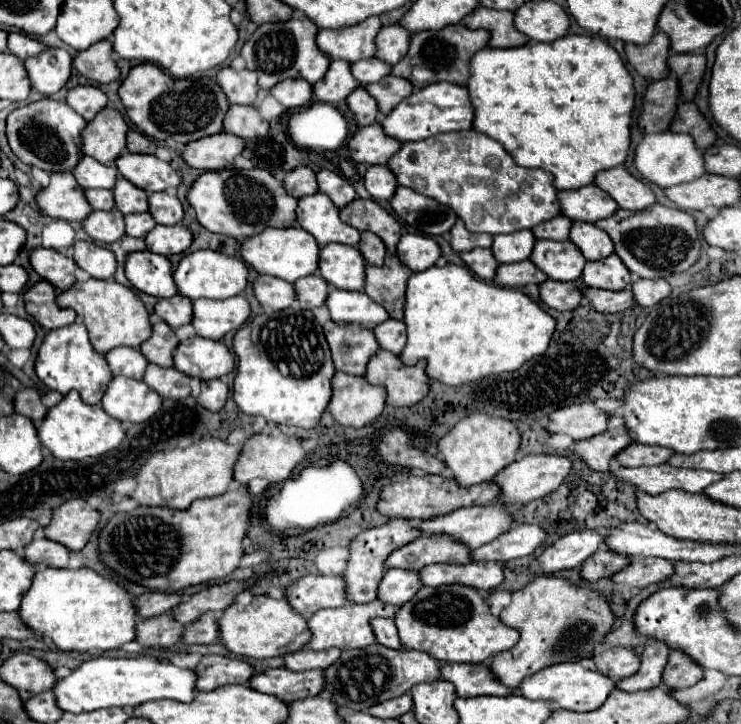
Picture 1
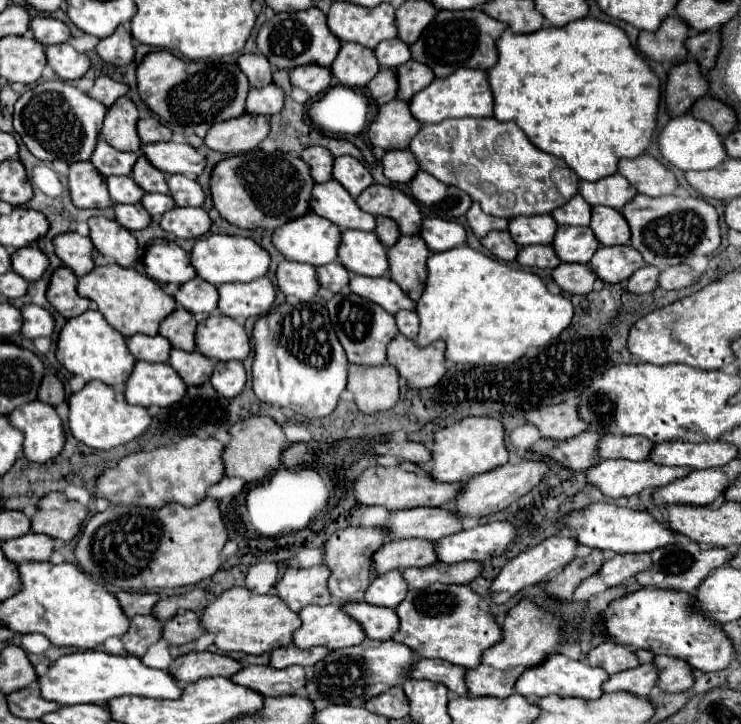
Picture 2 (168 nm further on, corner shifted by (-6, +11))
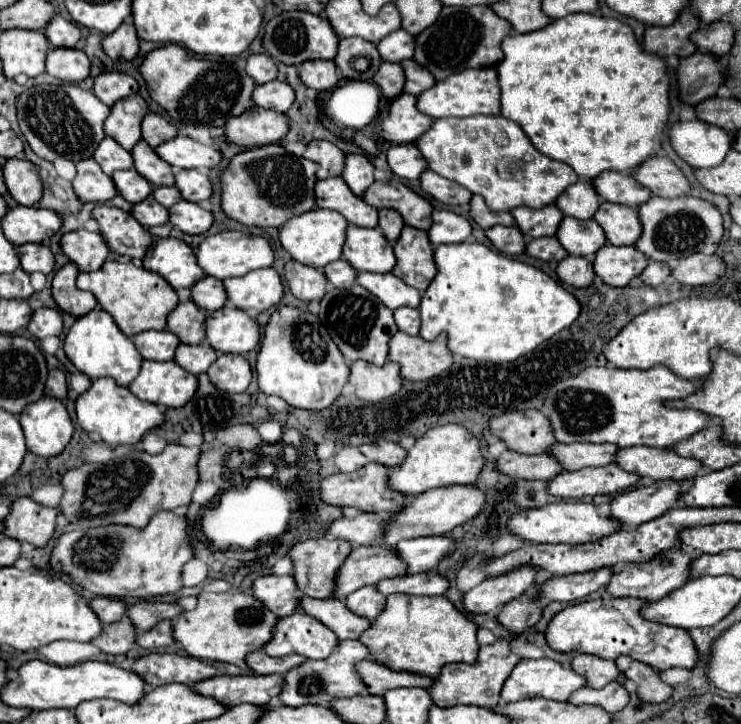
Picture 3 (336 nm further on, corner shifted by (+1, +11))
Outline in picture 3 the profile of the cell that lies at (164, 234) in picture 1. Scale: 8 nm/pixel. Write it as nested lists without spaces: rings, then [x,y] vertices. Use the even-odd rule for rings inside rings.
[[[181,200],[173,204],[173,208],[169,208],[169,224],[185,234],[203,234],[209,230],[211,222],[211,212],[203,210],[199,204]]]

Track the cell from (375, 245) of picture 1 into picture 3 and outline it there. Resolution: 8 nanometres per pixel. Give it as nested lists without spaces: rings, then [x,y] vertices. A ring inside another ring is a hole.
[[[381,210],[379,212],[379,228],[383,232],[383,236],[395,244],[395,240],[399,238],[401,234],[401,228],[403,228],[403,220],[399,216],[399,212],[393,212],[393,210]]]

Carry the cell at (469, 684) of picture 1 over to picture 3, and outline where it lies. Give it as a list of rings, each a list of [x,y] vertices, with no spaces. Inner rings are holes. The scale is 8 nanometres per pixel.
[[[373,660],[359,662],[357,672],[367,684],[369,694],[375,694],[375,696],[383,696],[391,688],[401,688],[401,686],[429,688],[429,684],[433,684],[433,678],[417,676],[413,672],[393,672],[393,668],[385,668],[383,664],[377,664]]]

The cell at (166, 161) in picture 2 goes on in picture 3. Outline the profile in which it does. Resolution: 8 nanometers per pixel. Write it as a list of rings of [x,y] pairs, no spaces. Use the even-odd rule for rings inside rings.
[[[177,136],[173,140],[167,140],[165,144],[159,144],[155,148],[157,156],[165,160],[173,168],[183,170],[209,170],[219,164],[221,154],[213,146],[205,146],[201,142],[195,142],[187,136]]]

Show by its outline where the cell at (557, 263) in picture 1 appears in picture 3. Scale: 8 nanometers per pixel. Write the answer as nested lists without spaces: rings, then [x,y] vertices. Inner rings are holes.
[[[563,218],[555,236],[571,256],[593,256],[605,244],[605,232],[595,220]]]

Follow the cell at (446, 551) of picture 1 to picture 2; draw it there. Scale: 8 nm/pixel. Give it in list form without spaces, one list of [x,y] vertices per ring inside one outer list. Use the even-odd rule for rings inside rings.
[[[392,540],[380,546],[372,554],[372,564],[378,576],[390,570],[404,570],[404,568],[424,568],[432,566],[436,556],[432,556],[432,542],[426,540]]]

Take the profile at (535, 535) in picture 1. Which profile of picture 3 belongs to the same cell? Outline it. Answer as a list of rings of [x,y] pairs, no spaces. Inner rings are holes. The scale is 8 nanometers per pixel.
[[[421,536],[417,540],[401,540],[399,556],[407,562],[407,574],[433,570],[447,554],[457,548],[457,540],[449,536]]]

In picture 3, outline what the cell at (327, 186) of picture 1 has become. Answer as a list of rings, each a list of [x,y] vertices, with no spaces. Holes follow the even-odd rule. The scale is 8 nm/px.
[[[347,154],[341,178],[355,196],[361,196],[373,184],[373,166],[363,154]]]

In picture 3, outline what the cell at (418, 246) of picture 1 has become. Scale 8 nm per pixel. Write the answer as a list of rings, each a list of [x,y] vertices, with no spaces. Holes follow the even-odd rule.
[[[435,210],[433,212],[433,224],[429,228],[429,240],[433,246],[439,244],[457,244],[463,242],[467,236],[471,236],[471,224],[449,210]]]

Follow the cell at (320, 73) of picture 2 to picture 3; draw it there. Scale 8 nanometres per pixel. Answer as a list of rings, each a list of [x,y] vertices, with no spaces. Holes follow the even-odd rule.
[[[313,60],[299,66],[299,78],[307,88],[317,92],[331,90],[337,84],[337,68],[333,60]]]

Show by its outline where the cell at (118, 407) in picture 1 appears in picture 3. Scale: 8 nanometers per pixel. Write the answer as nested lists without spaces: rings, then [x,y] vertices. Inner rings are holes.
[[[143,360],[137,378],[129,384],[129,390],[143,402],[163,408],[179,408],[195,394],[197,378],[179,368],[173,360]]]

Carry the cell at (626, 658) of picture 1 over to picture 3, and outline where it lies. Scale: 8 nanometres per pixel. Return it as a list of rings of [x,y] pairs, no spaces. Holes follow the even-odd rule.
[[[575,654],[571,668],[587,678],[587,686],[591,688],[603,688],[605,684],[617,680],[621,674],[617,664],[613,660],[601,660],[593,654]]]

